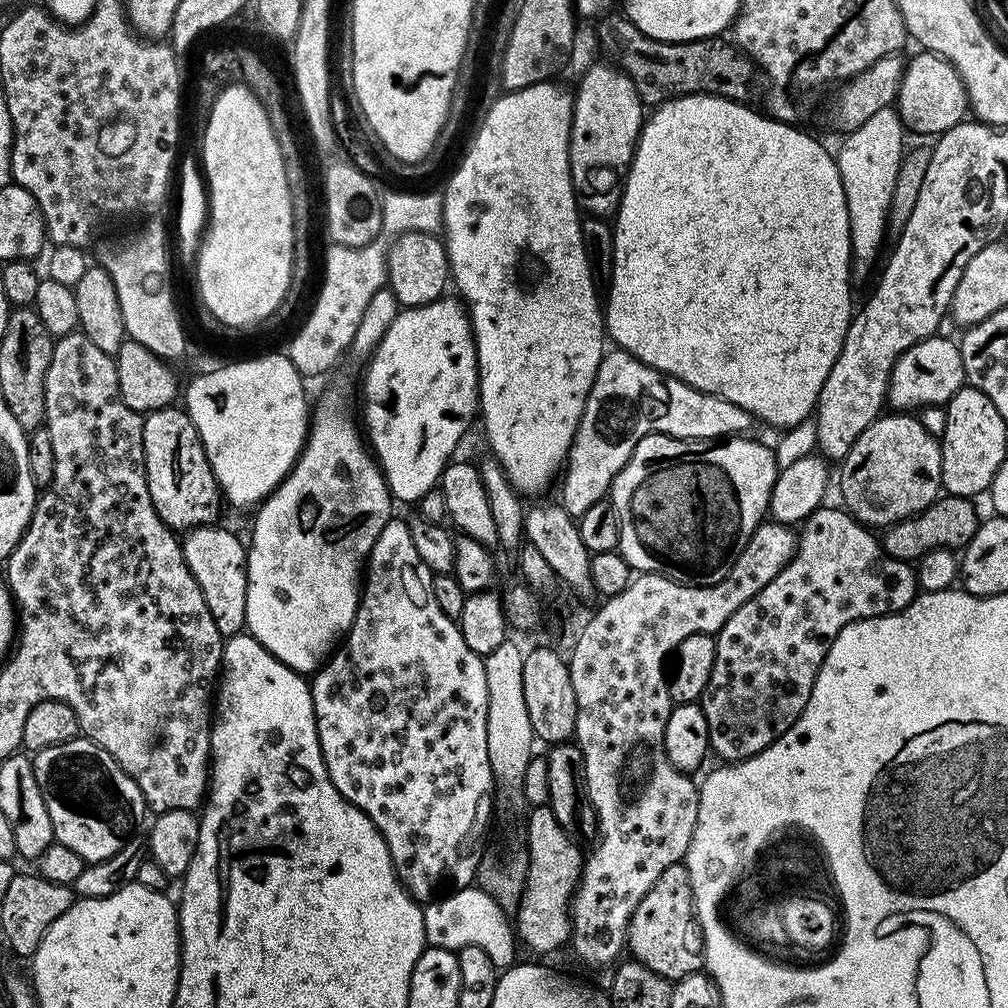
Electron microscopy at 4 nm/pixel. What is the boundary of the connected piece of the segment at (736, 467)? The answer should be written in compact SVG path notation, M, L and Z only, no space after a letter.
M747 435L722 440L679 440L647 436L638 442L630 462L614 478L610 499L618 514L619 553L632 570L653 572L679 584L710 586L722 582L754 530L769 515L771 491L778 473L775 451Z

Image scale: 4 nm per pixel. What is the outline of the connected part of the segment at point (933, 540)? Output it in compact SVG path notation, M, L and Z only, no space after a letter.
M944 494L930 506L926 506L926 510L888 525L882 532L886 554L890 554L890 558L918 562L926 553L936 548L963 549L964 545L970 542L970 538L974 538L982 519L981 513L976 513L976 508L972 504L975 503L969 497Z

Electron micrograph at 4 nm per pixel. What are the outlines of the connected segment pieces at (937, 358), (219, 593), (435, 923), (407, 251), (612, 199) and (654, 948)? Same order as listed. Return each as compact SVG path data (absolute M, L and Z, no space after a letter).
M941 335L919 340L895 362L888 384L889 405L896 410L916 410L926 405L945 405L960 388L965 387L965 367L959 345Z
M201 524L198 528L187 529L182 536L184 561L194 574L194 582L198 582L198 590L202 590L202 598L206 598L206 607L210 610L210 618L214 618L214 626L218 626L221 636L239 636L246 628L246 590L248 589L248 549L245 541L240 541L228 528L220 528L216 524Z
M468 886L457 887L460 888L457 892L452 892L449 896L444 897L441 895L439 898L423 905L425 941L433 948L450 948L453 950L459 950L466 946L482 946L482 950L486 950L486 954L490 954L490 962L494 962L494 966L498 970L511 968L518 960L518 956L516 956L518 939L509 913L494 897L486 894L483 888L479 886L473 886L473 888L464 887Z
M404 232L391 241L386 252L388 261L387 287L400 306L421 308L424 304L433 304L445 295L444 287L450 284L448 250L439 235L432 232Z
M603 63L590 65L580 85L574 88L568 157L572 185L583 211L593 217L608 218L620 205L624 178L646 119L646 105L626 73L611 63Z
M683 862L666 866L658 882L650 886L646 898L638 902L638 910L634 910L630 918L626 948L631 959L639 960L654 970L654 974L662 974L673 982L704 968L706 937L696 918L696 903L688 867Z

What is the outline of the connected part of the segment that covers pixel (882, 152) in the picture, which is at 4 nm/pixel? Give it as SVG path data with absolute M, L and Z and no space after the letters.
M895 107L883 108L877 110L867 122L862 122L858 130L847 133L843 137L844 145L840 153L835 153L834 159L842 178L842 190L846 194L846 210L850 218L853 277L860 278L875 266L880 243L885 243L888 207L896 187L901 160L906 153L904 135L906 129L899 111Z

